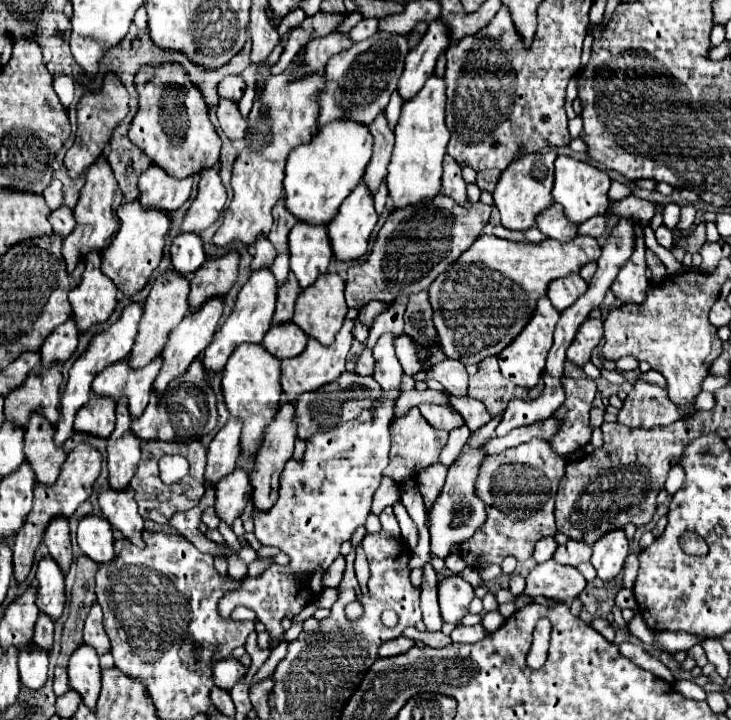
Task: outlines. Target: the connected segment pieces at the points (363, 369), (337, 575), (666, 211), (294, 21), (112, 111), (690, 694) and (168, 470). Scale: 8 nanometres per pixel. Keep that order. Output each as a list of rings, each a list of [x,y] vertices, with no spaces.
[[[365,348],[355,364],[355,372],[361,374],[361,376],[371,376],[375,370],[375,360],[373,360],[373,354],[369,348]]]
[[[339,556],[339,558],[333,562],[333,566],[325,572],[327,576],[323,578],[323,580],[325,580],[323,586],[325,586],[325,588],[337,588],[339,582],[341,582],[341,576],[343,576],[343,568],[345,568],[345,560],[343,560],[343,556]]]
[[[669,202],[663,206],[661,214],[663,214],[663,226],[667,226],[669,230],[675,230],[681,218],[681,208],[675,202]]]
[[[299,7],[287,14],[287,16],[281,20],[278,26],[280,39],[289,31],[289,29],[294,29],[297,26],[300,26],[305,18],[305,12]]]
[[[109,74],[105,78],[105,84],[101,88],[99,94],[91,94],[87,92],[77,106],[77,118],[79,118],[79,126],[77,126],[77,136],[73,146],[67,150],[65,154],[65,166],[69,170],[69,176],[75,180],[81,172],[85,172],[93,162],[97,162],[97,158],[101,156],[103,148],[109,144],[113,130],[125,120],[129,112],[129,94],[125,90],[125,86],[119,82],[117,76]]]
[[[677,680],[675,684],[673,684],[673,688],[679,692],[679,694],[683,694],[685,698],[691,698],[691,700],[705,700],[705,692],[703,692],[703,688],[699,688],[695,682],[691,682],[691,680]]]
[[[163,456],[159,460],[159,466],[161,466],[161,480],[165,484],[175,484],[189,472],[189,464],[183,456]]]

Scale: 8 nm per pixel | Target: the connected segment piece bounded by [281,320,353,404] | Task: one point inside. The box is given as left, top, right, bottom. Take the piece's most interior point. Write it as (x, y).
(319, 365)

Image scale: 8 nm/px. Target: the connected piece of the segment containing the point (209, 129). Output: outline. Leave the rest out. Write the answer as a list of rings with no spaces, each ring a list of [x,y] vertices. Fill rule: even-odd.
[[[163,64],[159,68],[145,66],[135,76],[135,86],[139,92],[139,112],[129,128],[133,144],[175,178],[187,178],[219,164],[221,140],[209,122],[201,92],[187,80],[179,64]]]

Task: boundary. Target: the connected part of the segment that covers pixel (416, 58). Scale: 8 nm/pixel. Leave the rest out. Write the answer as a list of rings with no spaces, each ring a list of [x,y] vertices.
[[[441,20],[429,24],[427,36],[421,38],[417,48],[413,48],[405,58],[405,68],[397,84],[397,92],[403,102],[409,102],[433,74],[437,56],[449,46],[449,34],[441,28]]]

